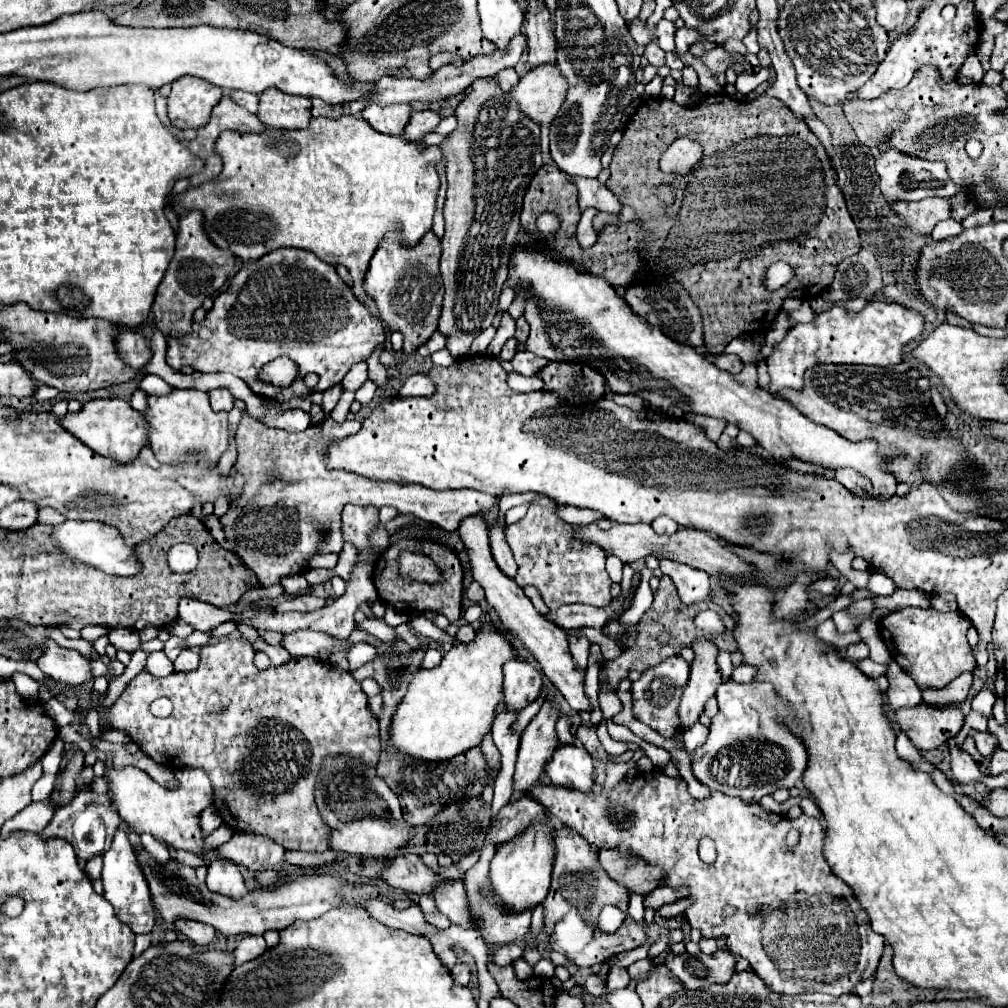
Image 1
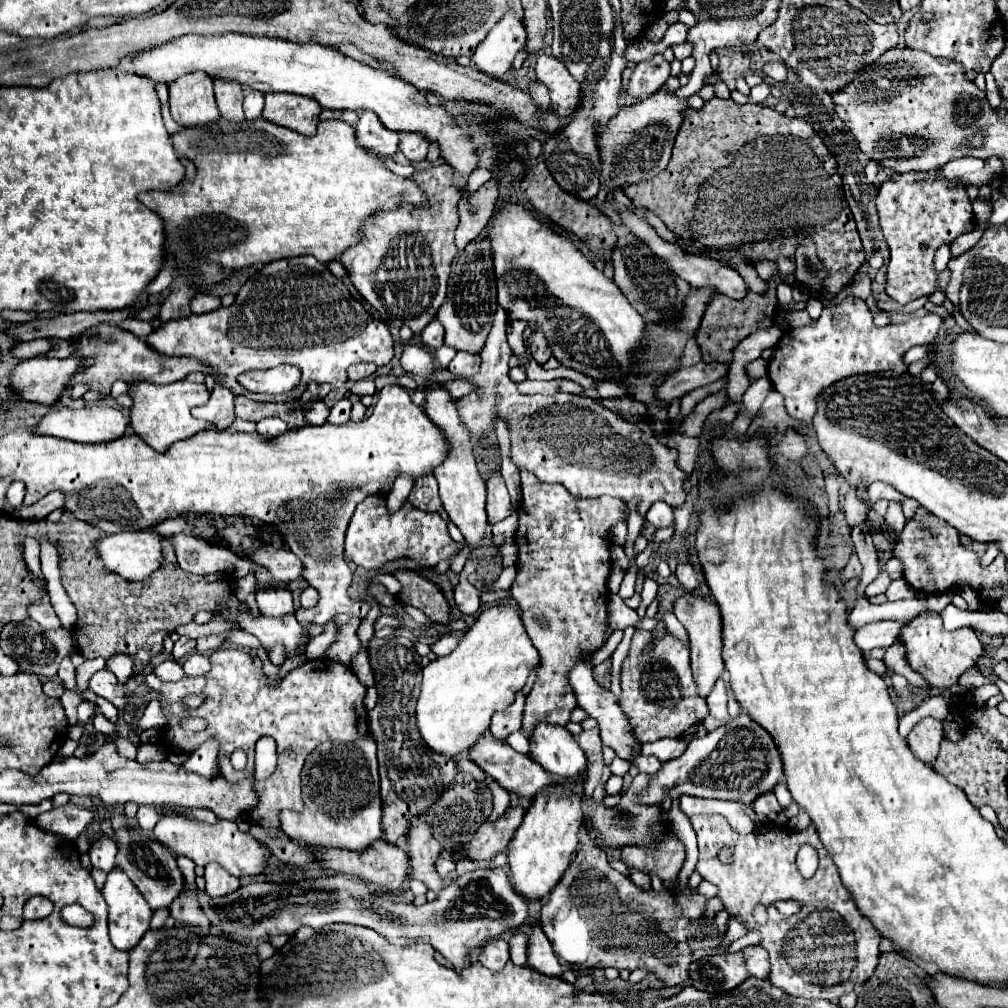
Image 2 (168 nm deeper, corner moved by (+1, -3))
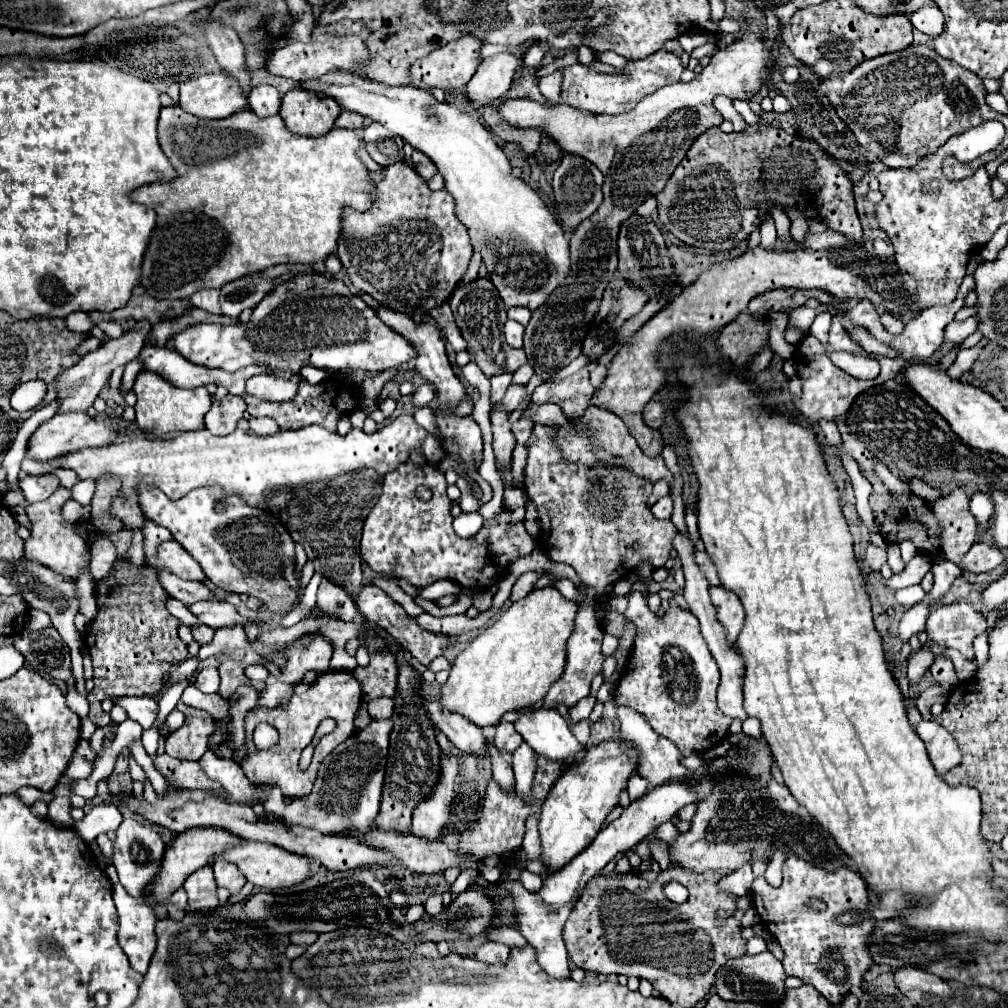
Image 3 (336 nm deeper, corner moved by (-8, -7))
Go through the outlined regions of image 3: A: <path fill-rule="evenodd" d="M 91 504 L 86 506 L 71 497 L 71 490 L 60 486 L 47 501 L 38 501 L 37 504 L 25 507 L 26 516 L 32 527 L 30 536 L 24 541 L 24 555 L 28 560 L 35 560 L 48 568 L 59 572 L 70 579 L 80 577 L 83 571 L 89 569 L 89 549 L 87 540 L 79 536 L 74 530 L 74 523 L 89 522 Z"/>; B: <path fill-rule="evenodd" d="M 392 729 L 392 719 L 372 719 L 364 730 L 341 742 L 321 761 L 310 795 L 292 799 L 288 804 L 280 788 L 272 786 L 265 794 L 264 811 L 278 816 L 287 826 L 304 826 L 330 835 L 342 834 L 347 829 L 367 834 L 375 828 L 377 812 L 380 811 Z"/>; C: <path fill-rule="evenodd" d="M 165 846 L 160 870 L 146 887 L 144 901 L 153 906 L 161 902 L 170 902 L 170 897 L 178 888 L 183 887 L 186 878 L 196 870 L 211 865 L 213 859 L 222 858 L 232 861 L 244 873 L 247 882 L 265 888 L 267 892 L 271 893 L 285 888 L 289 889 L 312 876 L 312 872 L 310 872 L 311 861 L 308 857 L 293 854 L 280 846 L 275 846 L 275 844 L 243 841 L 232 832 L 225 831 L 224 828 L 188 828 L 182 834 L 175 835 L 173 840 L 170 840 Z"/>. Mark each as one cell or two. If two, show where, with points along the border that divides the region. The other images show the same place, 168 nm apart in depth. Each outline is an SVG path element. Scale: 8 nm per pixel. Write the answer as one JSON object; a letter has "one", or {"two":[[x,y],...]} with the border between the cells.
{"A":{"two":[[72,498],[63,505],[62,516],[73,523]]},"B":"one","C":{"two":[[243,841],[237,845],[232,845],[219,853],[215,858]]}}

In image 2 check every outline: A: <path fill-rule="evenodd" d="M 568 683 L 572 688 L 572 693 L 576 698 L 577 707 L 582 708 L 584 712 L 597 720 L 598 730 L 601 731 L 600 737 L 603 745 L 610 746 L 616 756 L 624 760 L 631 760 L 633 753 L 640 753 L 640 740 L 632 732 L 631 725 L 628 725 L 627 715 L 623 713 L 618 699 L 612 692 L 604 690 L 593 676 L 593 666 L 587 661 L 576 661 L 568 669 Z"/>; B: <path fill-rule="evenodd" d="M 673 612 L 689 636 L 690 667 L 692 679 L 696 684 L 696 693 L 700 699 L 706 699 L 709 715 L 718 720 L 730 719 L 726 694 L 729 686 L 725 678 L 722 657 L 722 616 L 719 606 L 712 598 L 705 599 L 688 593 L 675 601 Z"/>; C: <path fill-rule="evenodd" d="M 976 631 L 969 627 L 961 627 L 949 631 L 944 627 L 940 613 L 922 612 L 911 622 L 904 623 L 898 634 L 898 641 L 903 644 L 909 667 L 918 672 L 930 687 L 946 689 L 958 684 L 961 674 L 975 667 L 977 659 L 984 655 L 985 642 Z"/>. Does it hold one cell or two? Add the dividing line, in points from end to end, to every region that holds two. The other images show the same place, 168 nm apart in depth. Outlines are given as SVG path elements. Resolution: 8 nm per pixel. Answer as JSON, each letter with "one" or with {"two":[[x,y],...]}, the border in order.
{"A":"one","B":{"two":[[724,676],[722,675],[714,683],[706,699]]},"C":"one"}

